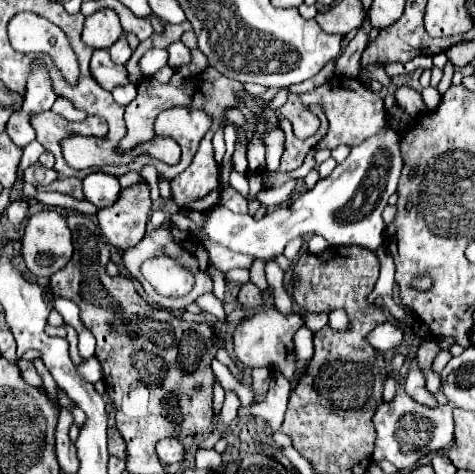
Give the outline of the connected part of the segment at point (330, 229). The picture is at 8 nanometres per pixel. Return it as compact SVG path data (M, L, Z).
M392 108L390 126L352 148L348 158L340 162L328 178L322 178L296 202L286 208L270 210L260 220L254 220L248 214L234 214L222 204L212 208L212 212L204 212L204 238L232 252L248 254L260 260L280 256L286 242L304 234L320 234L330 246L362 246L374 252L380 244L384 244L386 224L382 220L382 210L388 204L388 198L396 192L402 170L398 140L406 120L408 118L402 108Z

